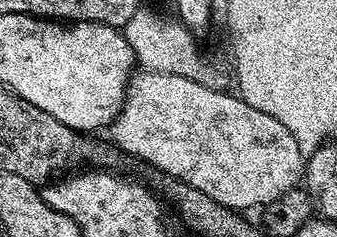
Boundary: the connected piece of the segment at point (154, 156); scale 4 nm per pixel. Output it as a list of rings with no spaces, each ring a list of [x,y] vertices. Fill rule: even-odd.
[[[151,70],[134,73],[133,77],[129,79],[129,92],[125,95],[121,115],[117,117],[111,127],[113,145],[119,147],[122,155],[129,157],[130,154],[133,158],[142,158],[147,165],[154,166],[152,168],[154,171],[178,178],[179,181],[187,183],[191,188],[211,196],[211,200],[223,204],[229,210],[249,212],[245,210],[251,209],[252,206],[264,208],[270,206],[274,200],[286,194],[288,190],[298,189],[303,178],[303,155],[295,136],[291,136],[291,132],[287,132],[287,128],[283,128],[283,124],[279,124],[279,120],[275,120],[275,116],[267,116],[267,112],[259,112],[259,108],[251,108],[251,104],[244,102],[236,93],[224,94],[223,91],[212,90],[211,87],[212,85],[196,82],[184,76],[163,75]]]

